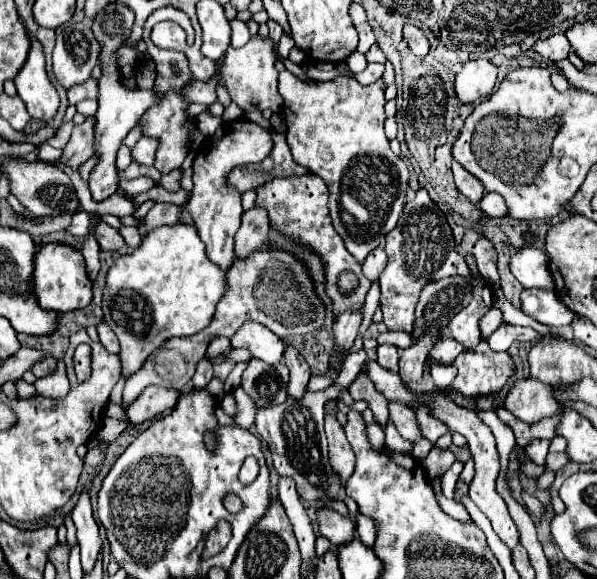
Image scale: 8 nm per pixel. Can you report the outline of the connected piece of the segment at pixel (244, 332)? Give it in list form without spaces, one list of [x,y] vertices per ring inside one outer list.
[[[255,322],[243,324],[243,328],[239,328],[239,332],[231,338],[231,346],[247,348],[253,358],[263,360],[269,366],[277,366],[283,360],[283,352],[287,348],[279,336]]]

